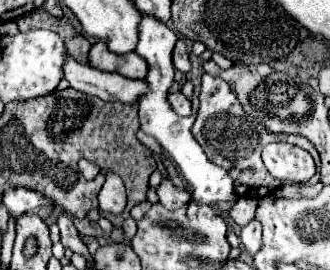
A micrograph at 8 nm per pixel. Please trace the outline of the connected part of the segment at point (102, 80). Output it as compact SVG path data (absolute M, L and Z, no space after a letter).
M68 54L62 64L62 72L72 88L90 96L98 96L102 100L120 100L124 104L138 104L138 96L146 92L146 80L130 80L122 74L102 72L88 64L78 64Z

